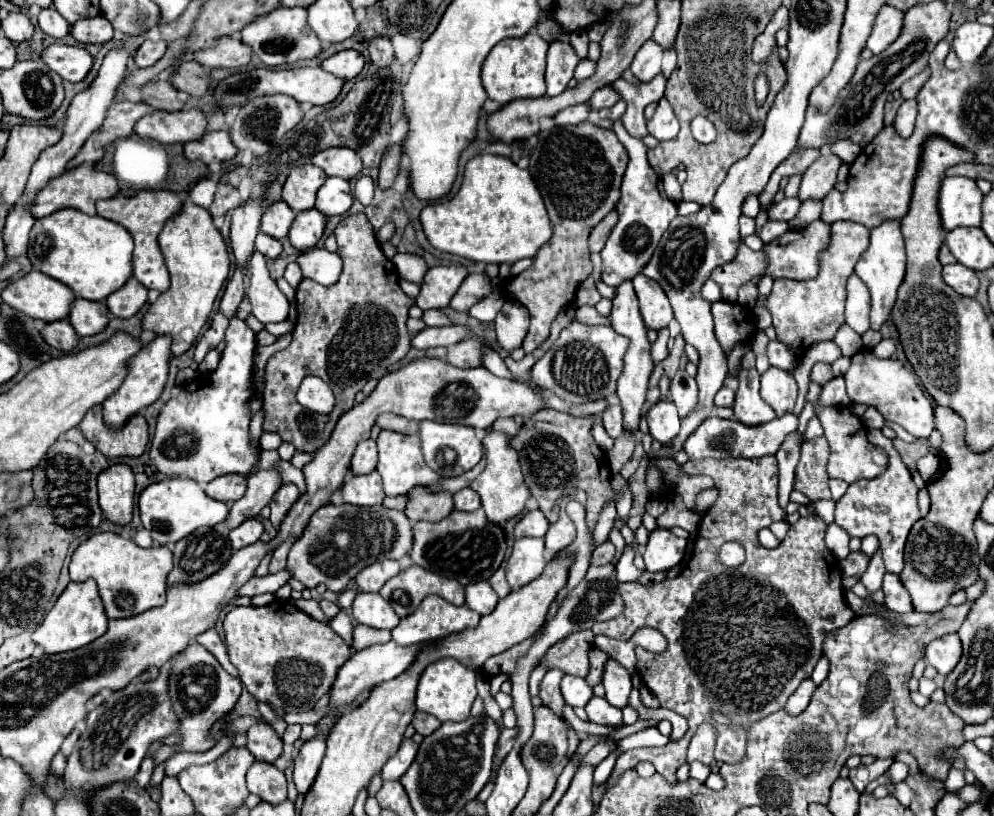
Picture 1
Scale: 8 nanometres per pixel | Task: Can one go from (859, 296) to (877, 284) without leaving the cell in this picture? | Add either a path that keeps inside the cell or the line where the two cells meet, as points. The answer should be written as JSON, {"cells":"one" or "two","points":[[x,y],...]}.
{"cells":"two","points":[[855,273],[859,276],[859,279],[862,280],[862,282],[867,286],[867,289],[870,291],[871,302],[869,321],[871,329]]}

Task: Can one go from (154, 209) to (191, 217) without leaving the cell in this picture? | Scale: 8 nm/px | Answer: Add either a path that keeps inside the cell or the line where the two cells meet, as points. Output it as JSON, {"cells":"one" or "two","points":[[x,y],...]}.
{"cells":"two","points":[[162,292],[166,292],[170,288],[171,280],[164,255],[160,250],[158,236],[170,218],[182,213],[184,202]]}

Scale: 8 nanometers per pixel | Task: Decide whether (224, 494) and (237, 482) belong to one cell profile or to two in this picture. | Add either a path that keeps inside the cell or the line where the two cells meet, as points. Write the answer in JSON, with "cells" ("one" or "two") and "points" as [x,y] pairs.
{"cells":"one","points":[[231,484]]}

